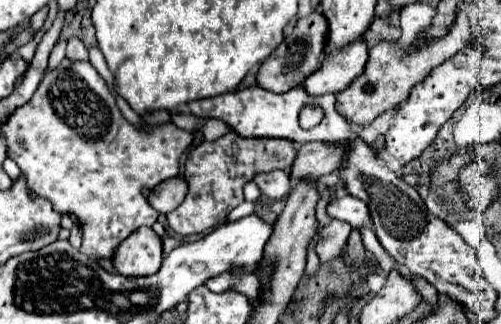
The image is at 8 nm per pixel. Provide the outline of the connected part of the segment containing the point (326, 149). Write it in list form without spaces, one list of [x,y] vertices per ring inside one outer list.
[[[307,142],[297,152],[291,178],[317,180],[335,172],[337,166],[341,166],[341,158],[345,158],[345,154],[341,154],[341,146],[329,146],[327,142]]]

